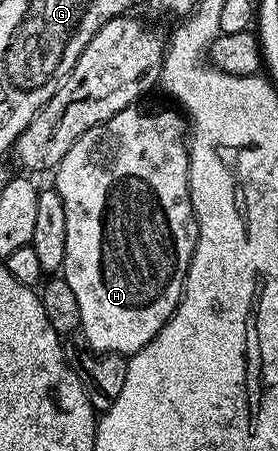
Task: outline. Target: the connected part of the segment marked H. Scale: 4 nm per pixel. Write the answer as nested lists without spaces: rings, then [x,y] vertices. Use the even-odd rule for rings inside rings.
[[[135,103],[124,107],[118,114],[112,115],[106,122],[92,126],[69,147],[68,153],[60,159],[53,170],[52,187],[64,199],[64,215],[66,216],[68,235],[64,243],[64,263],[60,270],[66,278],[68,287],[72,287],[76,300],[80,303],[80,333],[90,344],[90,348],[98,353],[120,353],[133,355],[139,353],[160,330],[168,323],[170,316],[182,301],[186,291],[186,276],[192,263],[192,255],[198,238],[198,220],[190,198],[190,151],[187,138],[184,136],[184,117],[177,108],[169,109],[166,105],[142,105]]]

